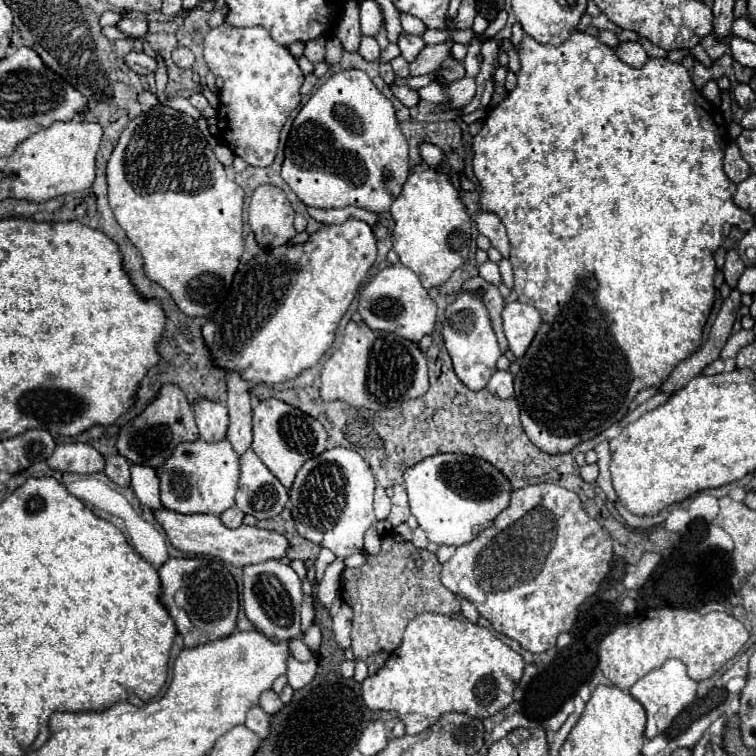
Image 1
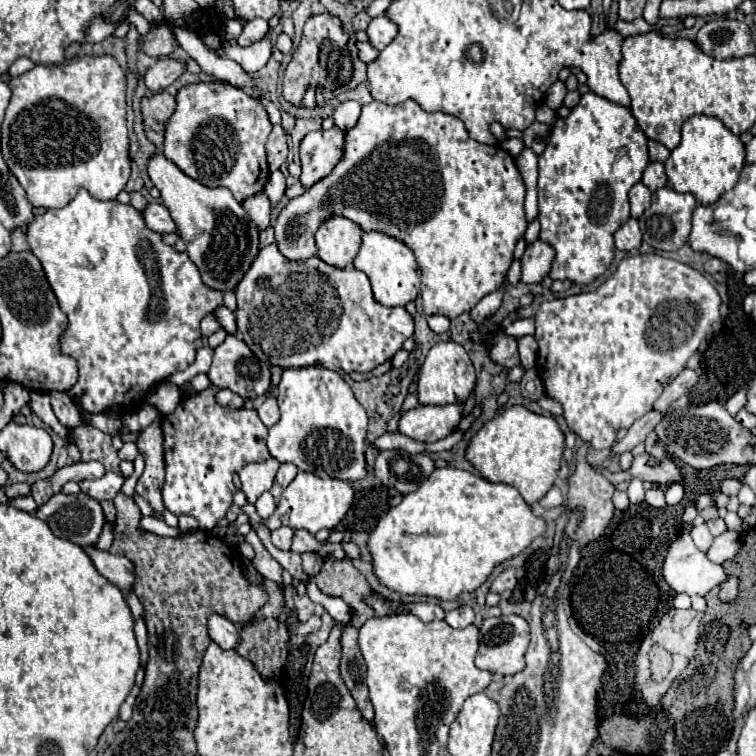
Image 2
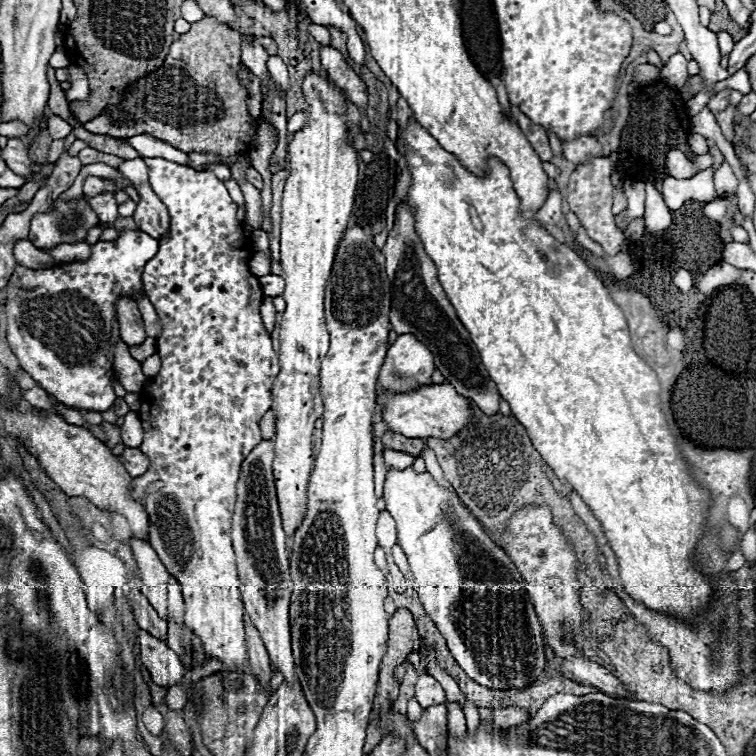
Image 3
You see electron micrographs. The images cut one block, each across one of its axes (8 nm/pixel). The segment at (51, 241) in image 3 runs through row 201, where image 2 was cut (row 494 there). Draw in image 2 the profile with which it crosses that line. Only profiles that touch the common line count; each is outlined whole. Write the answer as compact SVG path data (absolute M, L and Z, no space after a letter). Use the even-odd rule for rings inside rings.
M84 492L78 494L54 494L46 502L46 512L36 512L50 530L78 546L96 544L98 534L104 526L104 514L98 500L90 498Z

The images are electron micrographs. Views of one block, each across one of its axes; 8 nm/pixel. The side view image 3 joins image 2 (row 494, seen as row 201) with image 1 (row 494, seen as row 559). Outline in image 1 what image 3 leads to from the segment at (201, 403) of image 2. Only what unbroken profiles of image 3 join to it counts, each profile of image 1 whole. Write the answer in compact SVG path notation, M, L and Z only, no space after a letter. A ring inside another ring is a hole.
M202 438L194 442L180 442L174 452L166 458L164 464L156 468L156 474L160 478L160 500L162 506L174 512L182 514L214 514L220 516L224 510L234 506L234 494L238 488L238 476L240 476L240 466L238 466L238 454L232 450L232 444L224 438L220 442L204 442Z

